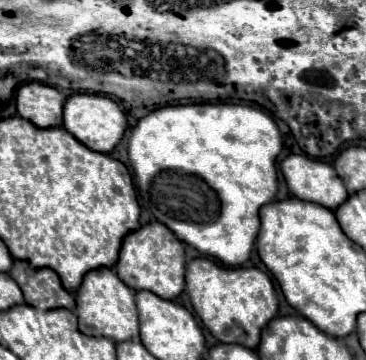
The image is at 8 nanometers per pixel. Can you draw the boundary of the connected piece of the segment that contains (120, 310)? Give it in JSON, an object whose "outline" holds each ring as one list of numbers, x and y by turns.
{"outline":[[100,267,98,271,88,271,84,275,82,285,76,291,76,303,78,303,76,315,78,315,80,331,92,337,108,337,116,343,122,339,140,339,134,293,136,291,126,287,126,283,122,283,118,275,108,267]]}

